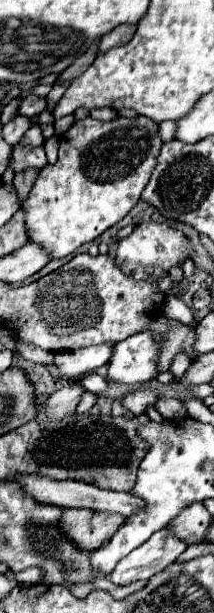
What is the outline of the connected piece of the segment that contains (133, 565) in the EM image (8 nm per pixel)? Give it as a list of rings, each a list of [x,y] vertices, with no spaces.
[[[168,526],[154,532],[142,546],[132,550],[122,562],[116,564],[110,580],[114,584],[130,584],[136,580],[148,580],[154,574],[162,572],[166,566],[174,564],[178,556],[188,548]]]

